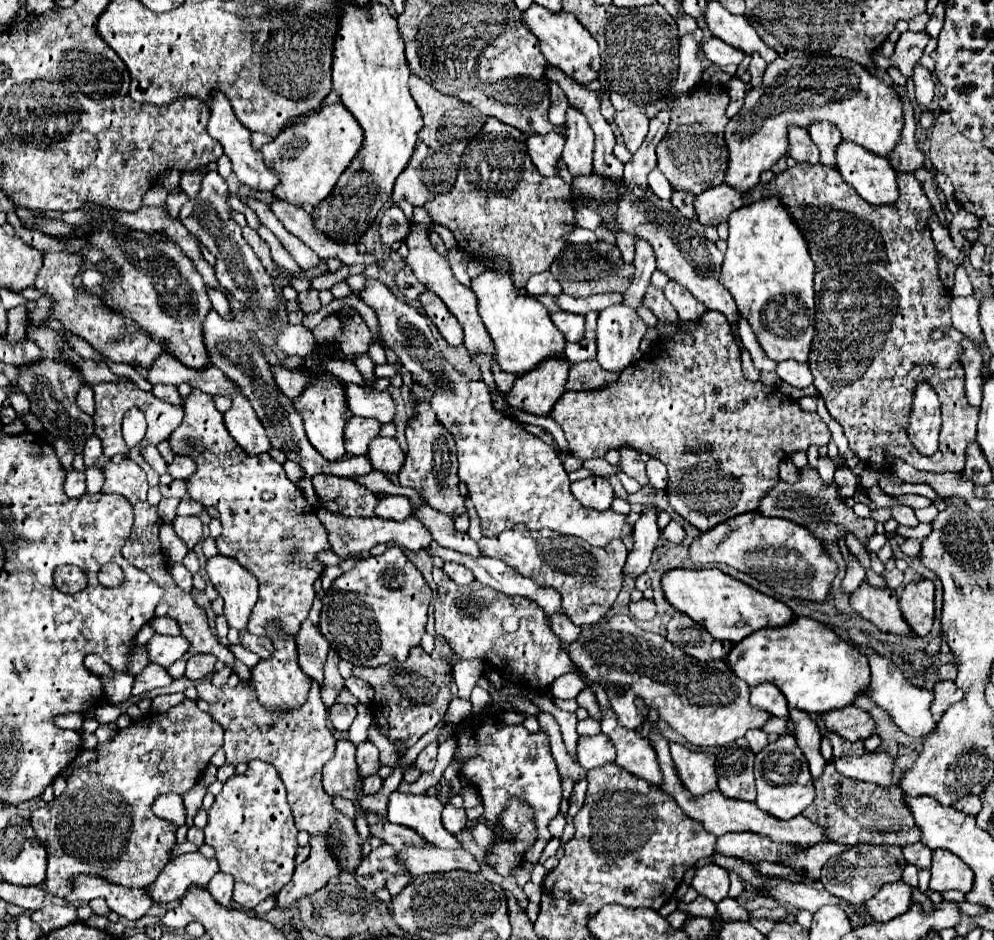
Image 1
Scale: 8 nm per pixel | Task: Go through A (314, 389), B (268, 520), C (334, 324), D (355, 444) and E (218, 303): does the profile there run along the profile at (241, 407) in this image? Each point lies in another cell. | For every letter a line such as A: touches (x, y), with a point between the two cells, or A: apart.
A: apart
B: touches (237, 442)
C: apart
D: apart
E: apart

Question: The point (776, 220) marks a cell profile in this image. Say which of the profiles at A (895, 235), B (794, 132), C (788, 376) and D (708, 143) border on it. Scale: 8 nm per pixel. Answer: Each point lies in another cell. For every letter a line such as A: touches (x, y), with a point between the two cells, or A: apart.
A: touches (805, 241)
B: apart
C: touches (792, 359)
D: apart

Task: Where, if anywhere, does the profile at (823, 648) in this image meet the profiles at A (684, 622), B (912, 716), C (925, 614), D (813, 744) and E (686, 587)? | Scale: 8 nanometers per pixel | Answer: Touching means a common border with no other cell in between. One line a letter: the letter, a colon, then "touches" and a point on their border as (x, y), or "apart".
A: touches (729, 652)
B: touches (869, 665)
C: apart
D: touches (800, 709)
E: touches (762, 629)

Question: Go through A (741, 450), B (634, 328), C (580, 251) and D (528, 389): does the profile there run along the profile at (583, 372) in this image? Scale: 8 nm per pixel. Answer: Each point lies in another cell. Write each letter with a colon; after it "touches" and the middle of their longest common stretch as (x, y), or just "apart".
A: touches (596, 389)
B: touches (603, 367)
C: apart
D: touches (567, 378)

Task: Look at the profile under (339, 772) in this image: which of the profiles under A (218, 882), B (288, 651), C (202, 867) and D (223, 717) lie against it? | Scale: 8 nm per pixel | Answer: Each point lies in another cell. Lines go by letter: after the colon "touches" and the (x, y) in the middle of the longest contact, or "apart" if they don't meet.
A: apart
B: apart
C: apart
D: touches (323, 769)

